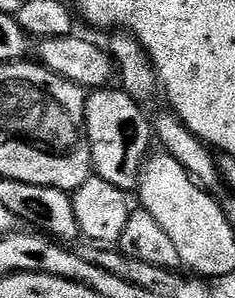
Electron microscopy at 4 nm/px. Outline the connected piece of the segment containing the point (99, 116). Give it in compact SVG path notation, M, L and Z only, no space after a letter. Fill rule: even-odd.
M120 87L99 88L88 93L85 101L85 125L91 146L93 171L111 186L126 190L136 189L141 182L141 173L150 155L149 139L155 136L151 120L145 117L146 109L136 104Z

